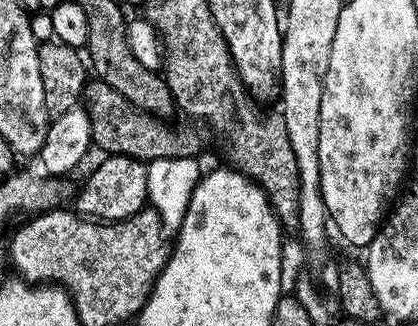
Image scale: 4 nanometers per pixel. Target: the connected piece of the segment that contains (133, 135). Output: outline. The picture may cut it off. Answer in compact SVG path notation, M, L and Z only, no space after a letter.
M89 81L84 88L82 105L90 120L92 146L104 150L100 152L105 155L121 154L147 164L163 158L196 158L204 150L205 131L199 125L184 121L185 123L180 122L177 126L168 126L172 124L155 114L145 114L130 100L114 92L114 88L110 88L105 82Z

